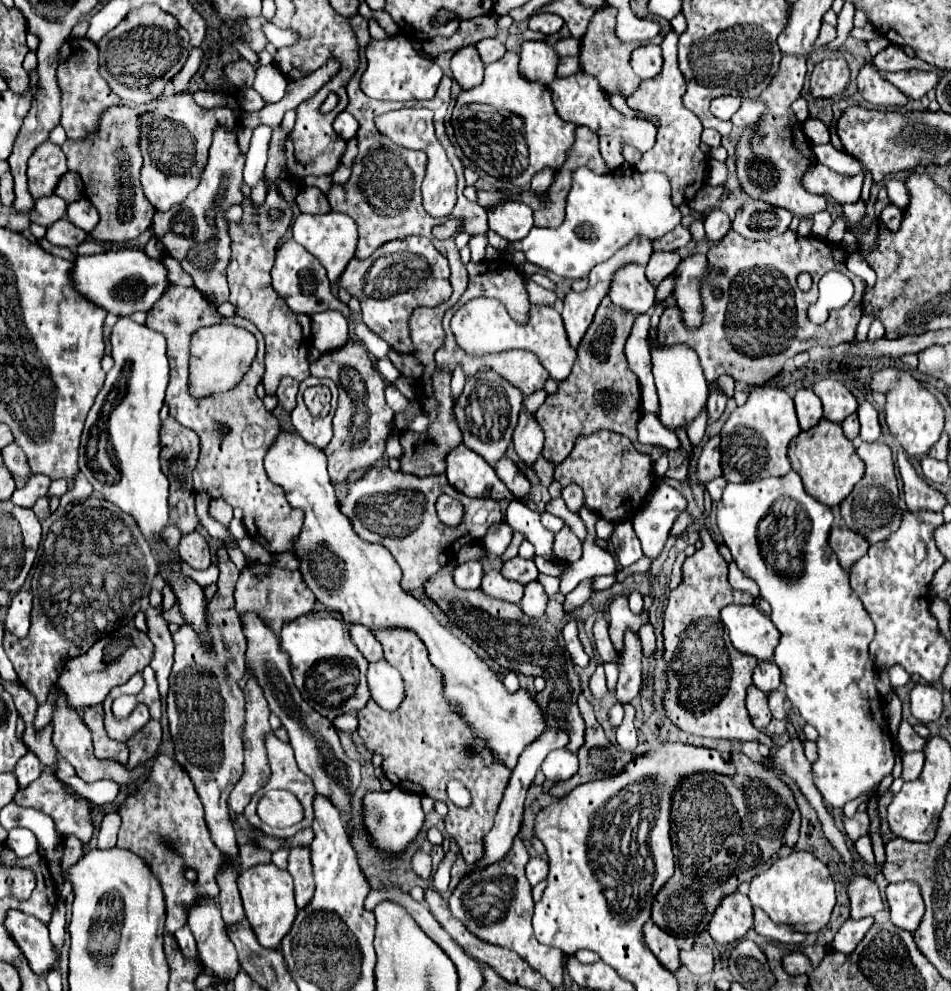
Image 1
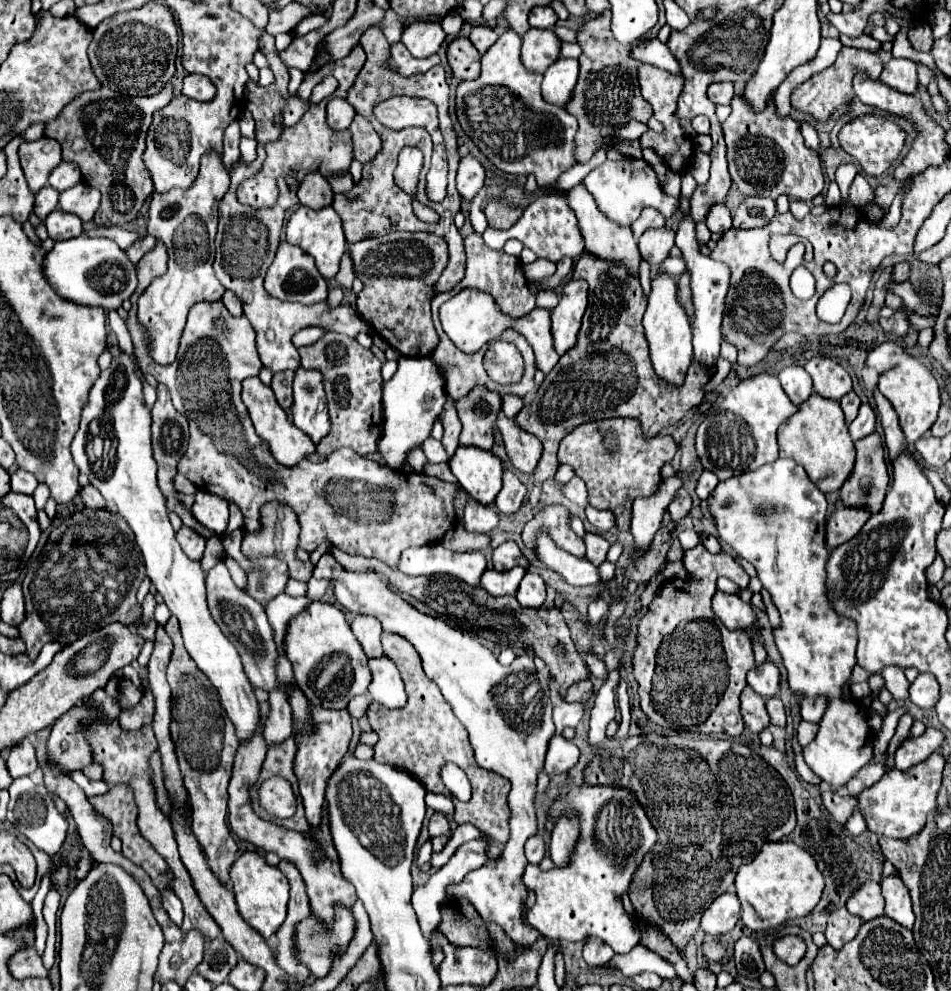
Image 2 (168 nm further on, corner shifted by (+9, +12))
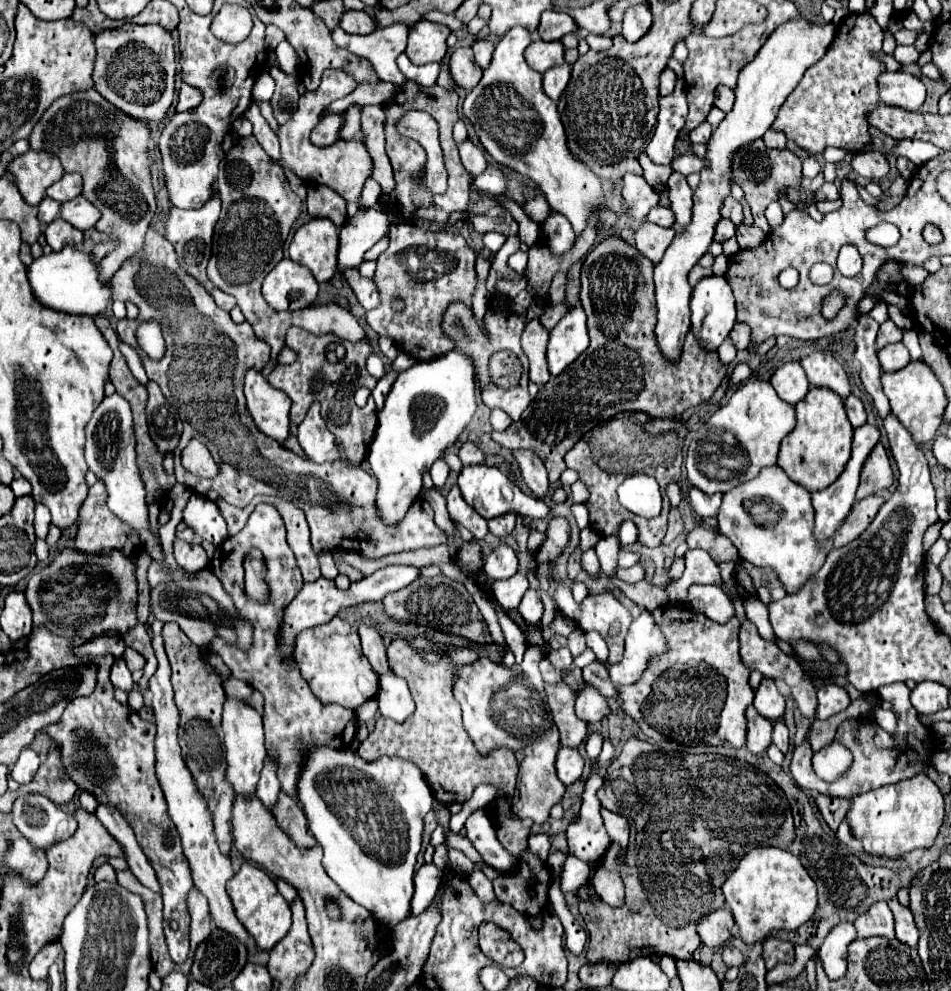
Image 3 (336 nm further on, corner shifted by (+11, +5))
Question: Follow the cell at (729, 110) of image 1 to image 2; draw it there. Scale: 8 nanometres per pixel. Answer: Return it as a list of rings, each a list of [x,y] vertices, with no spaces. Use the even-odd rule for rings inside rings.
[[[720,82],[720,84],[710,84],[708,88],[708,98],[714,104],[730,104],[734,96],[734,86],[732,82]]]

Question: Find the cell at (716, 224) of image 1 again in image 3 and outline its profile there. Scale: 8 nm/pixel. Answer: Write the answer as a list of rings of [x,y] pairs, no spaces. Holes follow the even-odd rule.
[[[720,219],[718,227],[716,227],[716,241],[724,243],[726,239],[730,239],[734,235],[736,235],[736,225],[730,219]]]

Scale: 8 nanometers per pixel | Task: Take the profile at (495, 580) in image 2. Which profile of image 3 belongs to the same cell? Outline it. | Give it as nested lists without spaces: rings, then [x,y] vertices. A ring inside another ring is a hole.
[[[516,573],[514,577],[504,579],[504,581],[492,581],[490,591],[504,609],[516,609],[522,601],[524,593],[528,591],[528,579],[526,579],[526,575]]]

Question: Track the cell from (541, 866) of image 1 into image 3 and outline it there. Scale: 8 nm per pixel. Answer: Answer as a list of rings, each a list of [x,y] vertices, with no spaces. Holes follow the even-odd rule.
[[[534,833],[528,837],[528,847],[534,855],[538,855],[540,859],[546,859],[550,853],[550,837],[546,833]]]

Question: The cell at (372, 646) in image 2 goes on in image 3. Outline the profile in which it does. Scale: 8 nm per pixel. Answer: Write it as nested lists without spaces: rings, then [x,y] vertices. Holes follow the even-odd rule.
[[[360,625],[358,629],[360,633],[360,639],[362,639],[362,649],[364,649],[364,655],[366,659],[370,661],[372,669],[382,675],[382,673],[388,673],[390,667],[388,667],[388,659],[386,659],[386,645],[380,637],[380,633],[368,625]]]

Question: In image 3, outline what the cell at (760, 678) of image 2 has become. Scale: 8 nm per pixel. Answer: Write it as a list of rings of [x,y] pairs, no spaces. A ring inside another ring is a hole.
[[[762,679],[756,695],[754,695],[754,707],[760,711],[762,717],[776,723],[784,715],[784,697],[776,689],[776,683],[772,679]]]

